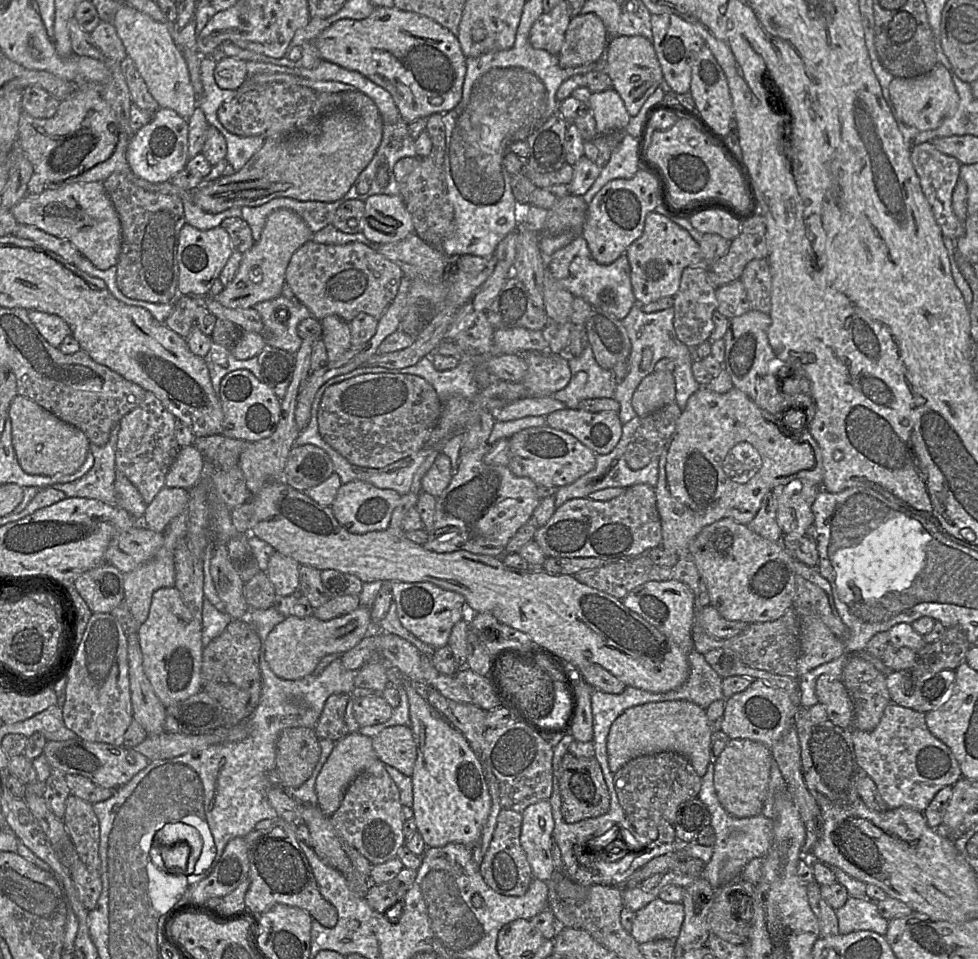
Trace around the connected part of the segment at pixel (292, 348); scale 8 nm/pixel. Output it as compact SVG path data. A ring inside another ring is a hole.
M279 297L256 303L264 323L264 337L268 345L296 354L302 338L297 333L299 323L311 316L311 311L297 298Z

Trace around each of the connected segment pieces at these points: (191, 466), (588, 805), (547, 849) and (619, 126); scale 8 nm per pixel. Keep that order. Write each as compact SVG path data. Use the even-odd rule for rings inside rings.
M188 445L179 447L164 479L165 487L190 489L204 475L204 457Z
M569 751L563 756L558 770L558 784L562 816L566 823L596 818L610 808L610 794L598 760L594 757L577 757Z
M549 800L529 805L522 813L520 844L533 876L547 882L554 871L551 854L554 819Z
M612 88L592 93L587 106L593 113L599 136L624 130L631 118L620 95Z

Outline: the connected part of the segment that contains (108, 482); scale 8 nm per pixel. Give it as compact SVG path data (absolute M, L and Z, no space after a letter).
M115 427L111 431L108 442L102 446L90 444L94 464L85 475L72 482L54 484L46 488L60 490L67 498L96 499L116 505L114 479L117 433L118 427Z

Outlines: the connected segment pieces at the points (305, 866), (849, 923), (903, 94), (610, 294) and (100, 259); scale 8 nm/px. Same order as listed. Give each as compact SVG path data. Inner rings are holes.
M278 819L270 828L253 829L244 837L248 847L250 879L245 906L258 915L276 904L294 906L306 910L322 926L333 928L338 921L338 912L321 895L309 860L297 841L295 828L296 825Z
M849 897L844 906L836 910L836 916L838 919L839 934L847 935L856 931L872 931L885 936L887 933L889 921L879 914L877 902L870 900L868 897Z
M938 63L930 72L915 78L896 78L890 82L889 94L891 102L904 124L914 127L920 131L933 130L938 128L943 121L952 116L959 104L959 96L952 81L949 71L942 64Z
M576 235L568 245L548 257L546 267L574 297L582 298L592 309L602 310L618 320L624 319L636 304L627 256L624 254L611 264L600 265L593 259L587 242L581 235Z
M101 181L72 183L46 189L38 196L26 196L11 213L20 224L37 228L69 240L98 269L107 270L118 263L121 252L121 222Z

